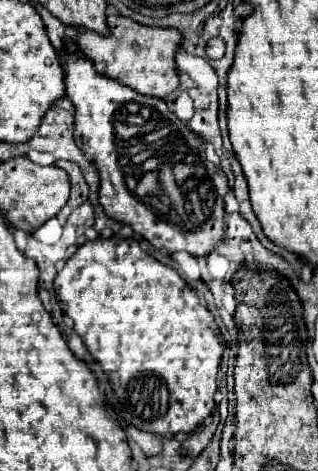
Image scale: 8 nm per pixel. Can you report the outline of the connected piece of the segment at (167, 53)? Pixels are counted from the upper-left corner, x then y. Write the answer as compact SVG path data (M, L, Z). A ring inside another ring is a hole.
M108 16L106 22L110 28L108 36L100 36L96 32L76 28L78 36L74 40L80 54L92 60L92 64L96 66L96 70L100 70L100 74L108 74L108 78L114 78L120 84L130 86L132 90L154 98L164 98L178 88L178 72L176 72L176 60L174 60L180 48L178 30L148 28L124 16Z

